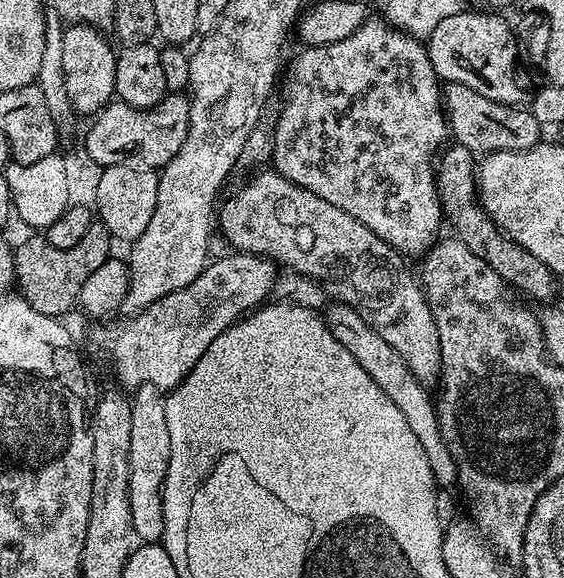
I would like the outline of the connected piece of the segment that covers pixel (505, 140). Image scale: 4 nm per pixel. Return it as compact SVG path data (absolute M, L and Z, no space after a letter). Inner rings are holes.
M448 82L442 87L441 101L447 115L450 137L476 155L486 156L502 150L528 150L540 145L541 125L532 111L527 108L523 110L522 105L510 106L504 102L489 100L489 96L481 96L481 92L473 92L473 88L465 88L465 84L456 82Z

